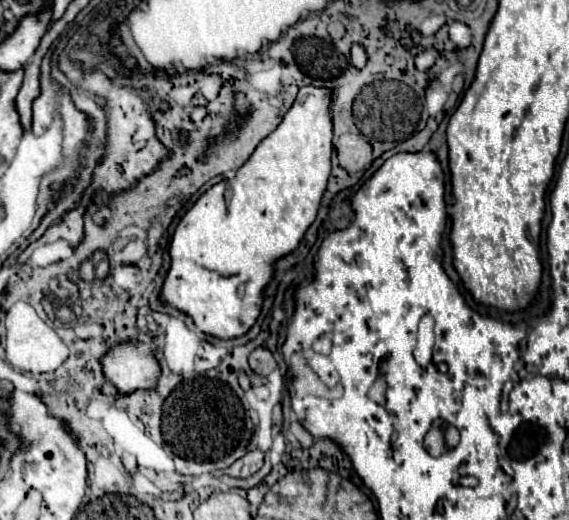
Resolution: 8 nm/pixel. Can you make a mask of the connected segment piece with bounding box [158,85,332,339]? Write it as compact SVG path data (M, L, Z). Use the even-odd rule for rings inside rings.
M310 85L302 87L294 105L284 115L284 121L256 147L252 157L236 171L236 175L212 185L180 219L170 241L170 269L166 271L158 295L160 303L188 315L194 327L206 335L218 339L246 335L260 315L264 301L262 295L274 277L276 261L300 245L304 233L318 215L330 175L330 155L330 91L318 91L318 87Z

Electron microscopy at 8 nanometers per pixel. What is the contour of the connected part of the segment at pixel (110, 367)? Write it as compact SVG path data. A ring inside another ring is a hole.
M152 341L114 345L112 351L102 357L104 375L122 393L154 387L160 375L160 365L154 359L154 349L156 345Z

